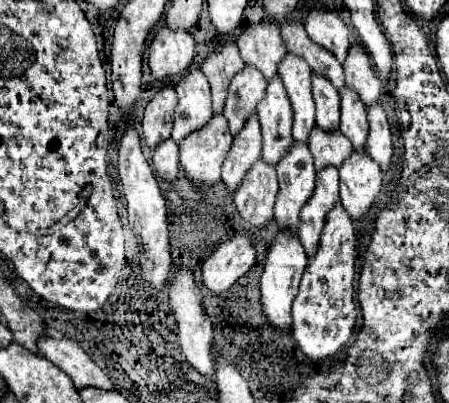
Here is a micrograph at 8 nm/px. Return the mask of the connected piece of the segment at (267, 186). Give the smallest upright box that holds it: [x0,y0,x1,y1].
[234,161,278,229]

